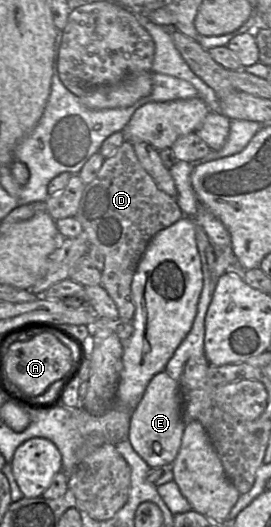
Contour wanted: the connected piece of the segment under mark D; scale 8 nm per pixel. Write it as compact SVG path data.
M128 140L104 160L94 180L85 186L75 217L91 246L96 246L104 255L100 285L114 301L119 318L133 320L132 282L151 239L184 216L176 199L161 190L144 169L134 144Z

